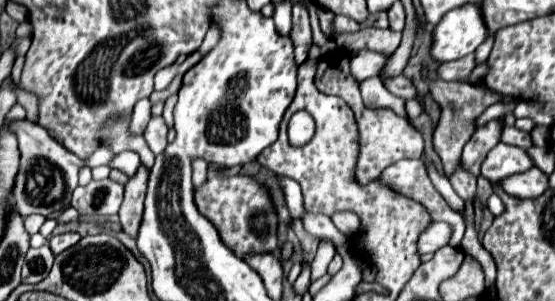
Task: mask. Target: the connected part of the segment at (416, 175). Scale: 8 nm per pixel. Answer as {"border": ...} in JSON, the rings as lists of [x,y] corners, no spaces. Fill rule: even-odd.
{"border":[[[402,159],[398,163],[392,163],[382,171],[378,181],[382,185],[392,185],[396,193],[408,199],[416,199],[418,203],[424,203],[424,207],[428,207],[432,215],[432,221],[444,221],[452,227],[452,237],[448,245],[460,247],[464,235],[464,219],[462,215],[454,213],[440,197],[440,193],[434,189],[432,181],[428,179],[426,167],[420,159]]]}

